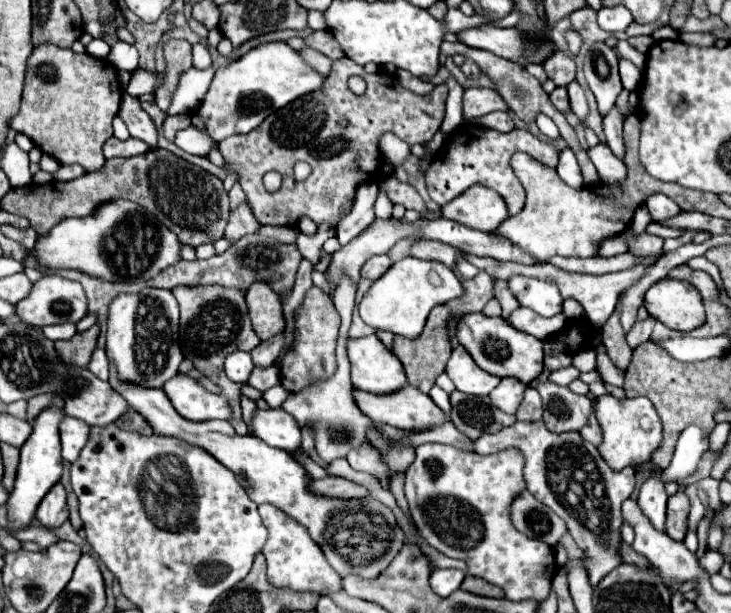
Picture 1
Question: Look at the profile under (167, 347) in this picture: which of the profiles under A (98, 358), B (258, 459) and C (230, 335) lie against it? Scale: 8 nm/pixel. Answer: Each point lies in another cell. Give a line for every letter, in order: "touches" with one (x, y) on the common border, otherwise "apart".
A: touches (106, 354)
B: touches (130, 382)
C: touches (178, 322)

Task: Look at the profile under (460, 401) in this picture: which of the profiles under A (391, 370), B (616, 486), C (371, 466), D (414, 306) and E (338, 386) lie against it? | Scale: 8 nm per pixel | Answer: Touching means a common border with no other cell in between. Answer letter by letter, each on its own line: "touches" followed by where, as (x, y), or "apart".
A: apart
B: touches (494, 432)
C: apart
D: apart
E: apart

